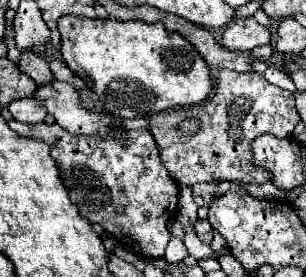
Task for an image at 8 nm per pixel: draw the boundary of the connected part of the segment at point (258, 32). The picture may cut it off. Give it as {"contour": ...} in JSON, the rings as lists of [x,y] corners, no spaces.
{"contour":[[[235,17],[223,31],[223,45],[239,53],[247,53],[257,45],[265,45],[269,43],[269,39],[271,39],[269,27],[259,25],[253,17],[245,17],[245,19]]]}

